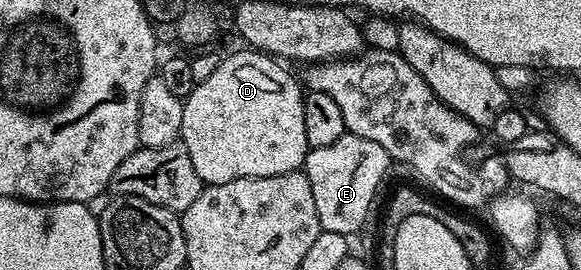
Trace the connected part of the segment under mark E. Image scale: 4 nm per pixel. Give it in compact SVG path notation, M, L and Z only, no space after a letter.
M347 132L336 140L336 144L324 144L324 148L313 148L307 153L304 172L308 176L308 184L312 184L312 196L316 199L316 216L320 216L323 230L340 232L353 236L366 222L370 209L374 206L374 197L392 167L392 159L380 144L372 144L372 140L364 140L364 136L356 136Z

